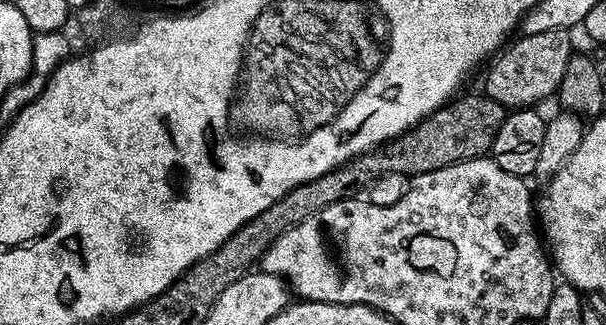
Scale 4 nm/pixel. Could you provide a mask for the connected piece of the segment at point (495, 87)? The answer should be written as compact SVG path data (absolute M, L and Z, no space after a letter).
M556 30L535 35L522 34L519 42L511 41L493 59L494 67L486 74L486 97L507 108L534 108L539 105L537 102L545 98L553 99L557 95L560 80L564 80L572 53L569 36L565 30Z

